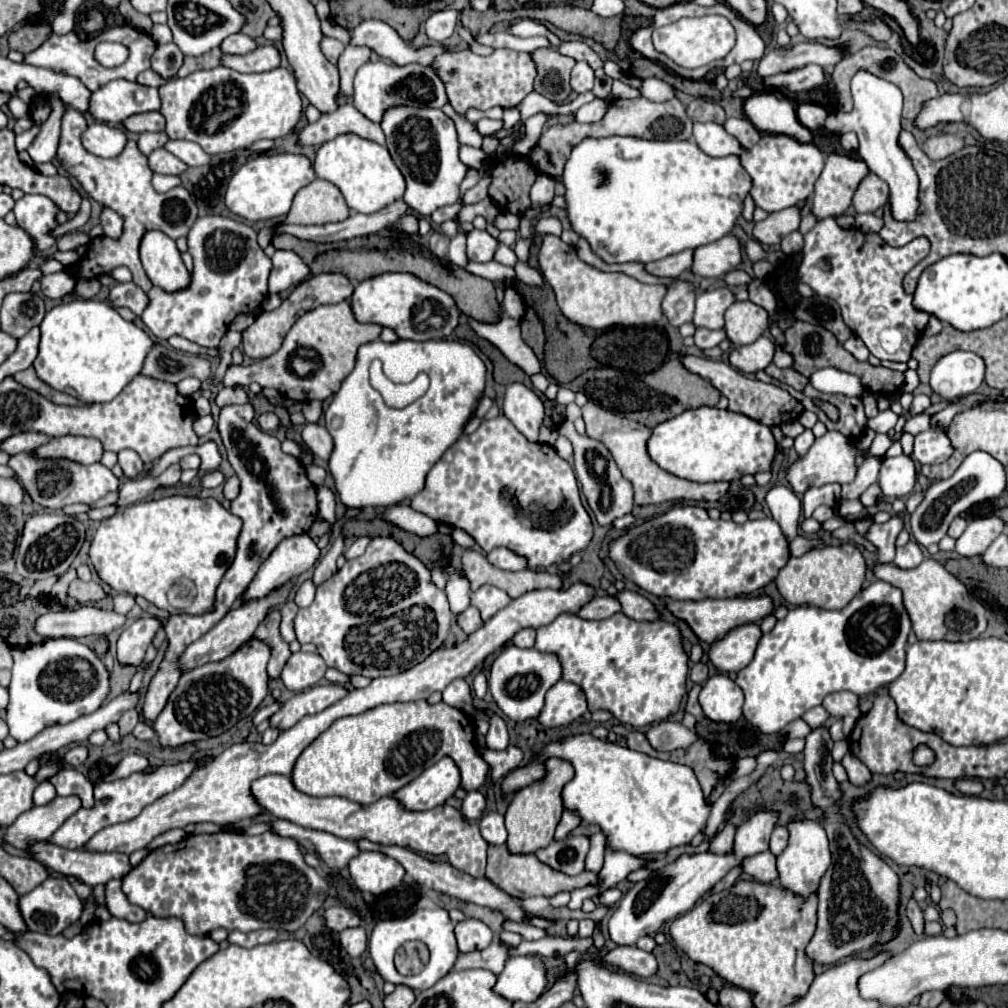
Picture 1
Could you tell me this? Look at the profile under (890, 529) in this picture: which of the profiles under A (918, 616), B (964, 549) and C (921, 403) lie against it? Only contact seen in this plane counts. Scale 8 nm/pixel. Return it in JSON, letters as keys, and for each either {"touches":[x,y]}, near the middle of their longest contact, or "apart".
{"A":{"touches":[884,562]},"B":"apart","C":"apart"}

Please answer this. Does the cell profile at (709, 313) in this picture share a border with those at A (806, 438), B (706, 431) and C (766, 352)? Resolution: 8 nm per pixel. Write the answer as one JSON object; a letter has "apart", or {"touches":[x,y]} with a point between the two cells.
{"A":"apart","B":"apart","C":"apart"}

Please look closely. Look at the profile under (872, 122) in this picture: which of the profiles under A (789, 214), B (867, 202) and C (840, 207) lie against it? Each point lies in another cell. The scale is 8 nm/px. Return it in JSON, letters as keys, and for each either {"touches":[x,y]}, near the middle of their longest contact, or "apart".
{"A":"apart","B":{"touches":[883,181]},"C":{"touches":[865,163]}}

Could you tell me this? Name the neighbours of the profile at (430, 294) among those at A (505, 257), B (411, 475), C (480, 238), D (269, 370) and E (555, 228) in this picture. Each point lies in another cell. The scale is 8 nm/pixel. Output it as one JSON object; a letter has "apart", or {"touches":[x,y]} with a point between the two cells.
{"A":"apart","B":{"touches":[425,340]},"C":"apart","D":{"touches":[361,322]},"E":"apart"}

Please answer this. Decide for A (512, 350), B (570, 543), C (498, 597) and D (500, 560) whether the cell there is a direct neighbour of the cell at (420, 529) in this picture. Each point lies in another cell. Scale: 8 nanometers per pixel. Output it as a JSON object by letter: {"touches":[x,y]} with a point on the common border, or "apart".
{"A":"apart","B":{"touches":[421,512]},"C":"apart","D":"apart"}

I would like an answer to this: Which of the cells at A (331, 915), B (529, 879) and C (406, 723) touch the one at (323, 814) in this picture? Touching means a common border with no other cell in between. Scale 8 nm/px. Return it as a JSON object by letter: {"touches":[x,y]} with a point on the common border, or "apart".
{"A":"apart","B":{"touches":[486,860]},"C":{"touches":[334,795]}}

